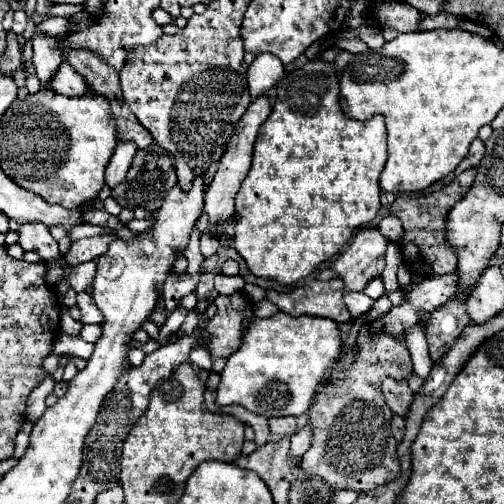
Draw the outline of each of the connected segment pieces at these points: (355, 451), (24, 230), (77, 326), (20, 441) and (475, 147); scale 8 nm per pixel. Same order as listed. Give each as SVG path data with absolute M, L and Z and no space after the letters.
M362 326L358 332L358 354L352 368L348 368L344 376L336 376L332 384L322 386L320 392L316 392L314 396L314 402L310 406L310 422L314 426L314 436L312 436L312 446L302 456L304 470L312 476L320 476L334 488L358 490L358 492L368 492L396 480L396 476L400 474L400 460L396 456L396 440L390 430L392 412L382 396L382 382L388 376L398 382L408 380L412 372L414 370L406 340L388 336L388 332L384 330L376 332L370 326Z
M22 224L18 228L20 234L20 246L24 250L34 250L38 252L42 258L50 258L50 260L58 260L60 252L58 252L58 242L52 238L50 230L44 228L44 224Z
M63 307L61 309L60 328L62 332L75 337L79 335L82 327L83 325L79 321L74 320L70 316L69 308Z
M25 421L24 424L22 425L15 439L15 448L13 455L14 458L20 459L24 455L29 445L29 437L32 428L33 428L33 424L28 421Z
M476 138L472 142L472 146L470 146L470 152L468 152L468 158L470 158L472 166L478 166L480 160L482 160L482 156L484 156L484 142L480 138Z

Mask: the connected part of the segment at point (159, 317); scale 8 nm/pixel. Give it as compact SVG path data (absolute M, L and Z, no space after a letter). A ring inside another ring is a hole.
M160 296L160 300L158 300L158 304L156 304L156 308L152 310L152 316L150 316L150 320L154 322L154 324L158 324L158 326L164 326L164 322L166 322L166 308L164 308L164 300L162 300L162 296Z

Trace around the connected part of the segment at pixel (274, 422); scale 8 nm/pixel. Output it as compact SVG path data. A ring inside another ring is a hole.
M272 418L270 420L270 432L274 438L292 436L296 432L296 418Z

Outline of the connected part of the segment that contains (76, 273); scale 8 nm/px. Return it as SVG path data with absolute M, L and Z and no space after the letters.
M94 260L82 262L82 264L78 264L70 270L68 280L70 280L70 284L76 292L82 292L94 280L94 272L96 272L96 262Z

